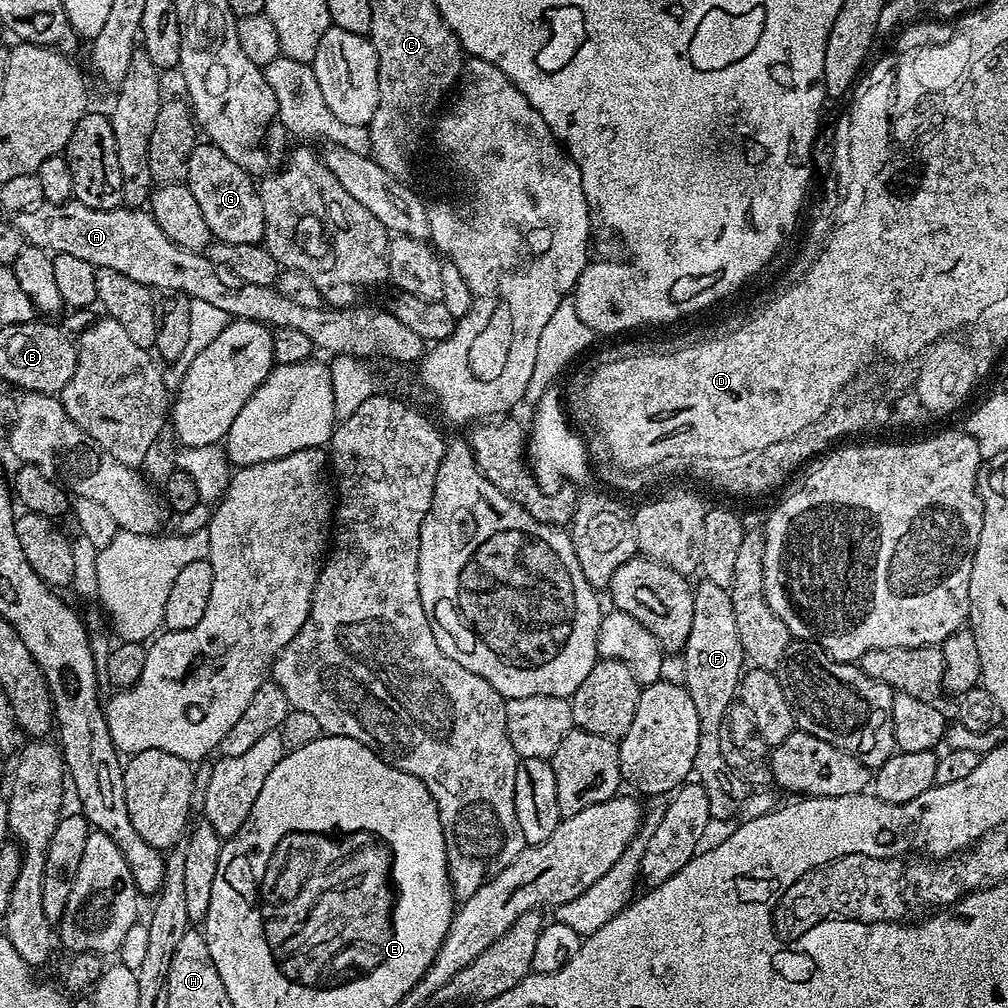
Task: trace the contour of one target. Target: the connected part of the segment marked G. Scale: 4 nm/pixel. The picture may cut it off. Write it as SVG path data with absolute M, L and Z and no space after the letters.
M211 142L197 143L196 149L188 159L187 186L190 194L198 201L202 209L202 218L206 218L206 226L210 226L213 237L222 244L258 244L264 238L264 215L262 214L262 198L255 179L238 162L230 162L222 150Z

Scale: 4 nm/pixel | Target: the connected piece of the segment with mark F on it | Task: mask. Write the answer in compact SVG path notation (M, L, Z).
M705 579L699 583L692 593L694 622L690 638L682 649L686 662L686 678L682 683L694 702L694 710L698 710L698 780L709 795L711 819L718 822L731 816L739 817L740 807L750 795L750 785L728 769L720 753L720 737L726 728L728 707L737 699L740 681L746 671L746 653L738 638L738 622L734 618L729 589L714 586L714 582Z

